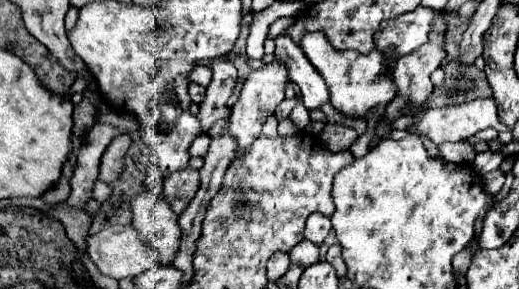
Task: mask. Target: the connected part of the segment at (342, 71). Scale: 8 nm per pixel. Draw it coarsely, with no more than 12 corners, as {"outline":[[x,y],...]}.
{"outline":[[323,33],[301,49],[323,75],[331,103],[365,119],[395,97],[377,49],[335,49]]}

